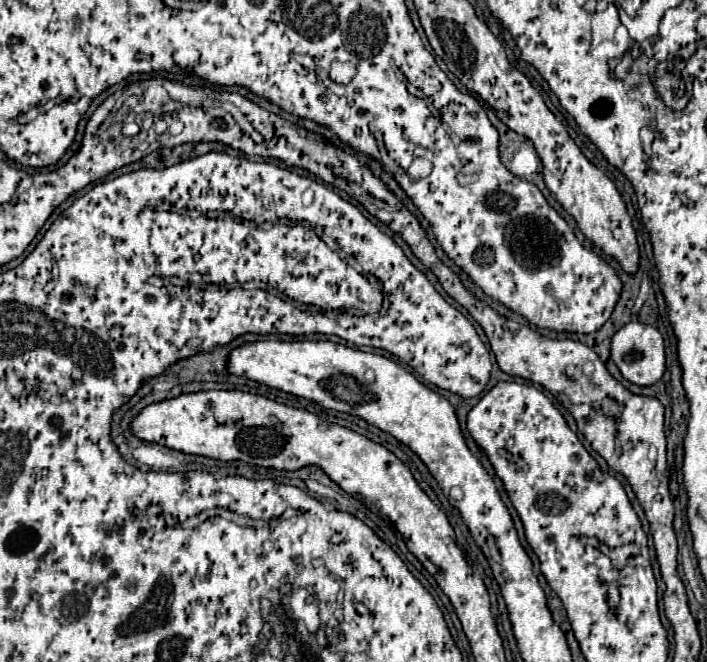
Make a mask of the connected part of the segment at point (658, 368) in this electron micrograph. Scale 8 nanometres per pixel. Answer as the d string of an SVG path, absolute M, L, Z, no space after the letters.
M631 321L615 333L613 343L611 343L611 359L619 365L619 371L627 381L641 385L641 387L655 385L666 370L663 337L653 325L643 325L643 323Z

